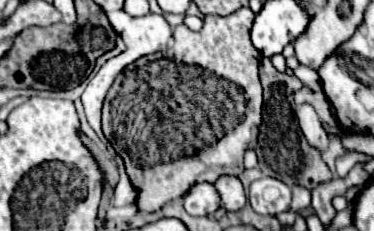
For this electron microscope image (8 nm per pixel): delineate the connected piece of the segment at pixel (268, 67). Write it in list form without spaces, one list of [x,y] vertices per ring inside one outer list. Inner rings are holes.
[[[262,58],[260,62],[260,80],[264,88],[264,112],[262,112],[262,128],[258,136],[258,158],[260,158],[260,170],[264,176],[272,176],[282,180],[288,186],[300,184],[308,190],[314,190],[318,184],[332,180],[330,168],[324,164],[318,148],[310,148],[308,140],[302,136],[302,130],[298,128],[298,120],[292,106],[292,96],[298,88],[302,88],[302,82],[286,72],[278,72],[270,58]]]

